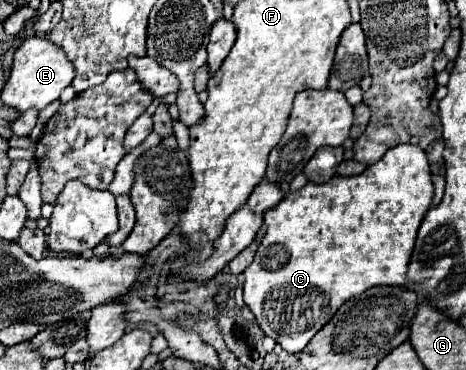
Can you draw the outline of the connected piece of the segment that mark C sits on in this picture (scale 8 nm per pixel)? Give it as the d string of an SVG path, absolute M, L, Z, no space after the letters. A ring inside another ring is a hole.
M397 144L395 148L389 148L385 152L385 156L381 158L381 162L385 162L385 176L381 170L381 164L373 164L371 168L367 168L365 172L357 174L357 176L333 176L329 182L325 184L305 184L301 190L297 192L289 192L285 194L285 198L265 210L263 214L263 224L265 224L265 236L259 244L259 250L255 254L255 260L245 268L243 276L245 276L245 284L243 284L243 300L249 306L249 310L255 314L261 330L265 332L265 336L271 336L279 346L283 346L287 352L301 352L307 342L331 320L331 316L339 310L339 306L347 300L351 300L353 296L363 294L367 288L371 286L403 286L409 284L405 278L407 272L407 264L413 252L413 244L415 244L415 236L419 230L419 224L425 216L425 212L431 208L431 200L433 200L433 182L431 182L431 170L429 170L429 162L427 156L421 148L413 146L413 144Z

